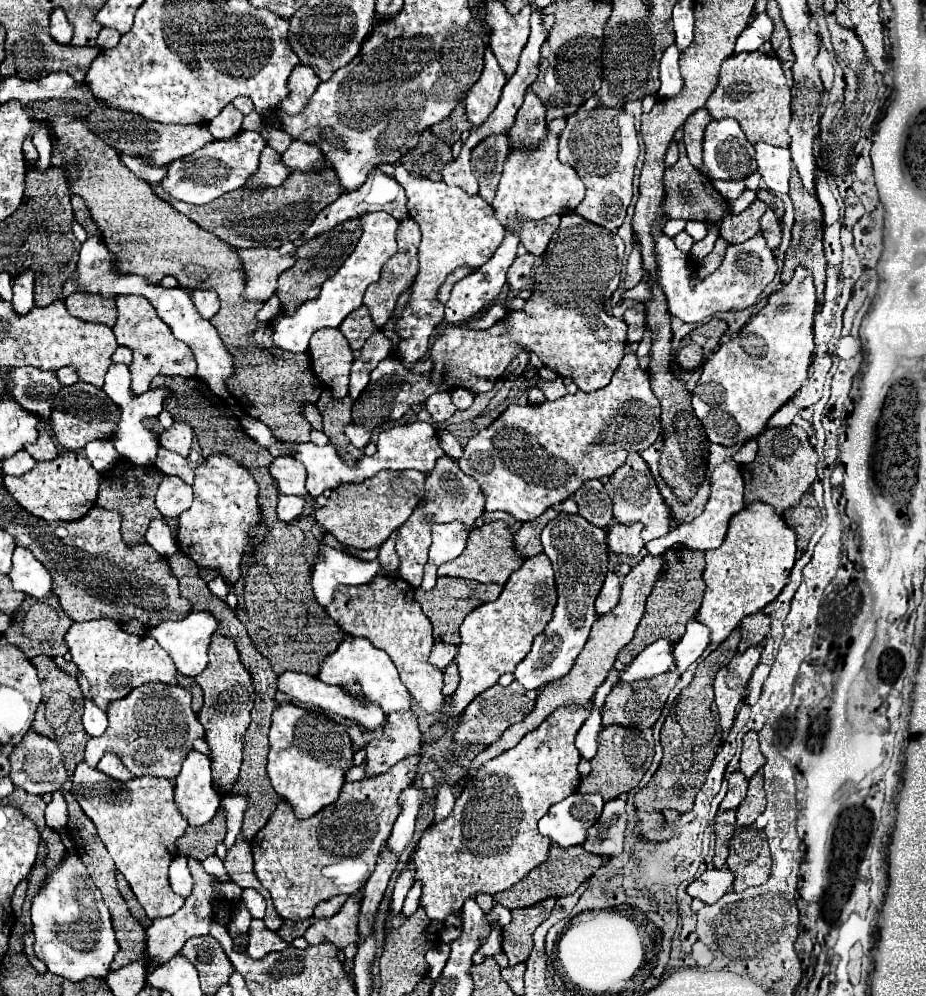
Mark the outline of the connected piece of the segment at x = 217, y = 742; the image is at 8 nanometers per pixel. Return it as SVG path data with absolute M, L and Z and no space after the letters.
M214 635L208 647L208 665L196 675L198 685L204 691L204 705L198 713L198 721L206 729L206 743L212 753L212 785L220 795L222 791L232 791L238 771L242 765L242 745L244 733L250 723L250 711L254 705L254 687L248 669L242 665L238 649L232 639Z

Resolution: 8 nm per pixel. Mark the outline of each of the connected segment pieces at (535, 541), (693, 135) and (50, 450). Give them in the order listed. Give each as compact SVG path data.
M548 509L546 513L542 513L536 521L528 521L528 523L522 523L520 531L516 531L516 547L520 551L520 555L526 559L526 557L534 557L538 553L542 553L542 543L540 543L540 531L546 527L546 523L550 519L554 519L560 511L556 509Z
M706 107L694 111L686 123L684 123L684 145L686 145L686 153L688 153L688 159L690 163L700 169L704 175L704 163L702 163L702 137L704 137L704 127L712 121L710 113Z
M40 419L40 439L38 439L38 443L26 445L24 449L38 461L52 461L52 459L58 457L58 451L56 451L54 443L52 443L52 439L50 439L50 435L46 431L44 419Z

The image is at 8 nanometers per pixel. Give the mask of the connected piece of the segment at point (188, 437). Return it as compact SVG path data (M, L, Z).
M174 421L172 427L168 427L164 433L160 433L160 447L168 449L168 451L176 451L180 455L188 455L190 453L190 443L192 443L192 429L188 427L188 423L182 421Z

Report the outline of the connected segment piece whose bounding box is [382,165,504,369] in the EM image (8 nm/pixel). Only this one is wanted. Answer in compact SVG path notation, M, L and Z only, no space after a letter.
M402 165L396 167L394 179L404 187L408 197L408 213L422 229L422 241L418 247L420 273L416 275L410 299L402 313L398 319L388 319L388 323L382 327L382 333L390 339L392 351L400 363L406 369L412 369L414 363L426 355L432 329L444 321L444 305L438 303L436 293L446 275L462 265L484 265L502 243L504 227L494 217L492 207L479 194L468 195L460 187L446 185L444 181L412 177Z

